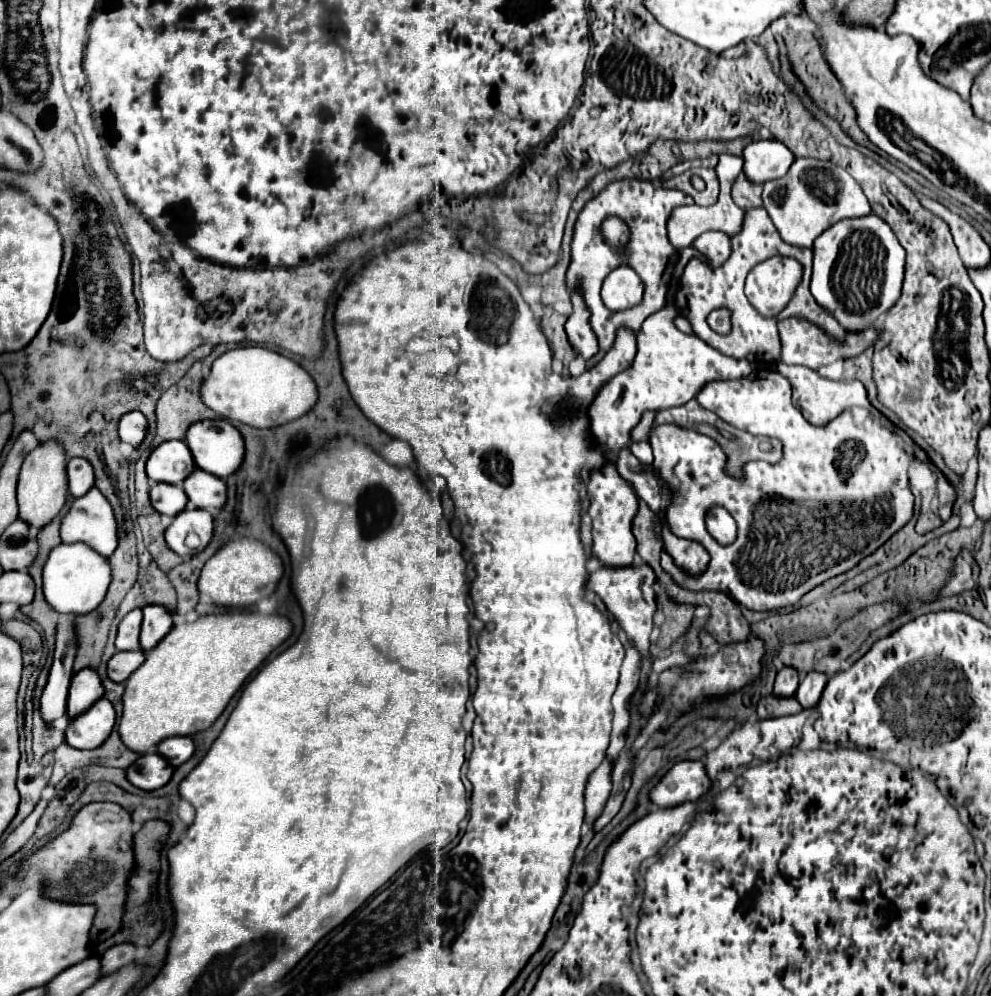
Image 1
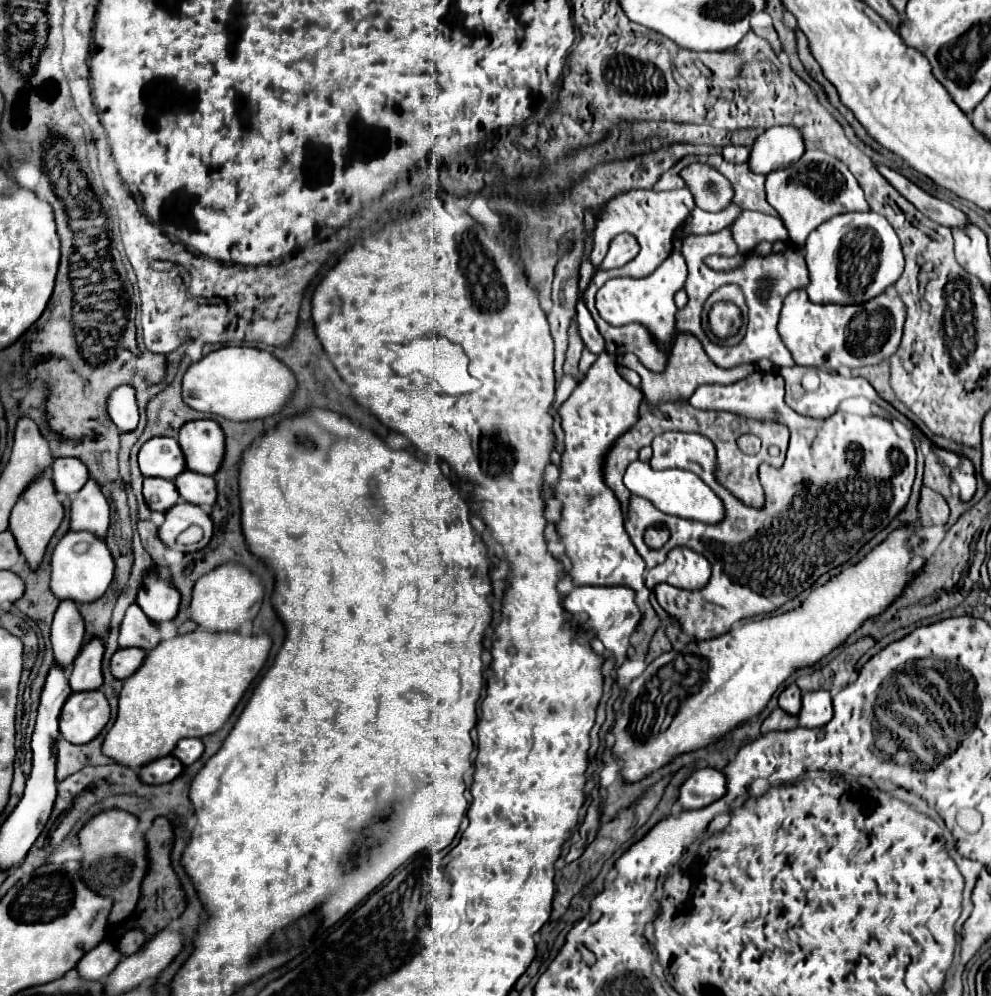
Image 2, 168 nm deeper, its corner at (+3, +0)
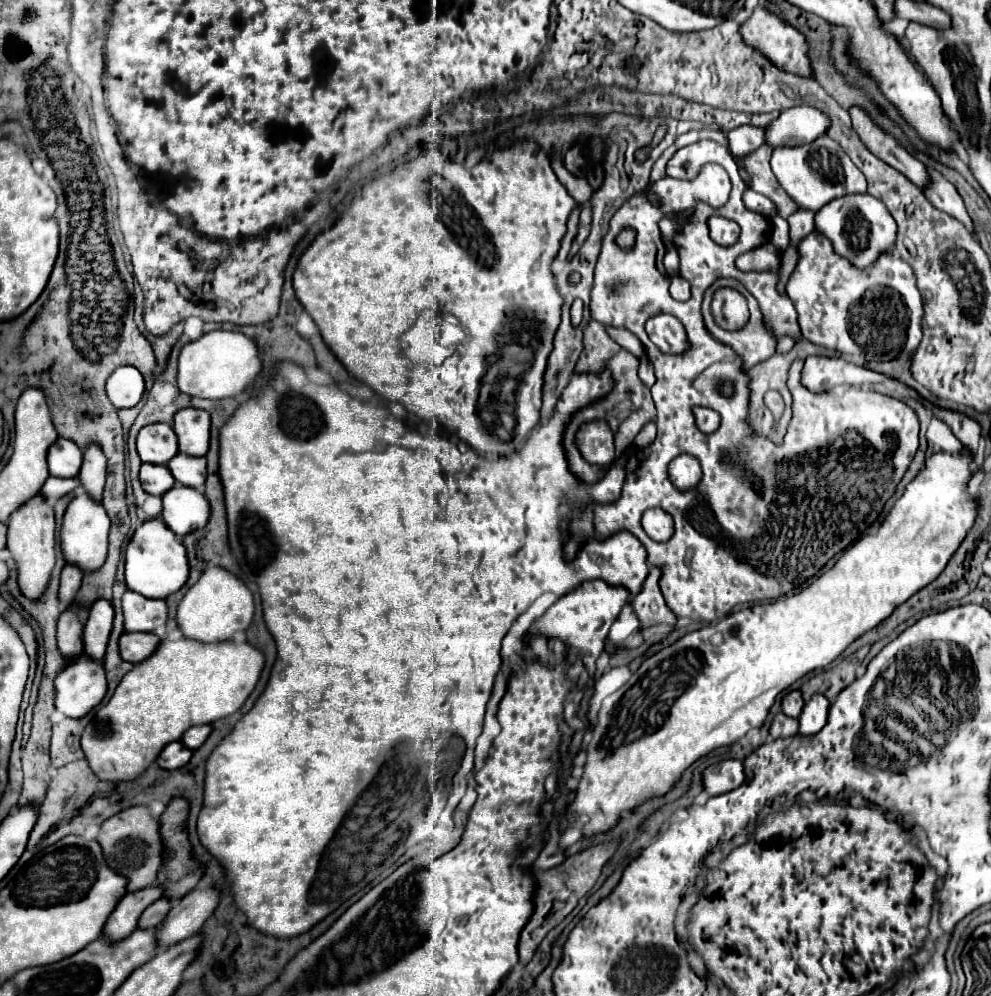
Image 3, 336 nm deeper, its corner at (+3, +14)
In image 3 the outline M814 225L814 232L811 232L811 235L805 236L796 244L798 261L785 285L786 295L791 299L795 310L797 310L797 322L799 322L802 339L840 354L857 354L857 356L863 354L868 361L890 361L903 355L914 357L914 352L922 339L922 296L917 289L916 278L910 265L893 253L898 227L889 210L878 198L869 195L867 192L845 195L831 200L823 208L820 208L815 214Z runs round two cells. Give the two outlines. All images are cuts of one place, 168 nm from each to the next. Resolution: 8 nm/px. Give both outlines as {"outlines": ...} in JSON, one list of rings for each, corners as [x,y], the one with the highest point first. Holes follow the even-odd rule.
{"outlines":[[[[867,192],[831,200],[817,211],[814,225],[814,232],[831,241],[835,254],[850,261],[857,269],[870,268],[883,253],[893,251],[898,232],[897,224],[889,210],[878,198]]],[[[817,232],[801,239],[796,249],[798,261],[786,281],[785,291],[797,310],[802,339],[840,354],[863,354],[868,361],[890,361],[903,355],[914,357],[922,339],[923,309],[922,296],[907,261],[889,251],[883,253],[870,268],[857,269],[850,261],[835,254],[831,241]]]]}

